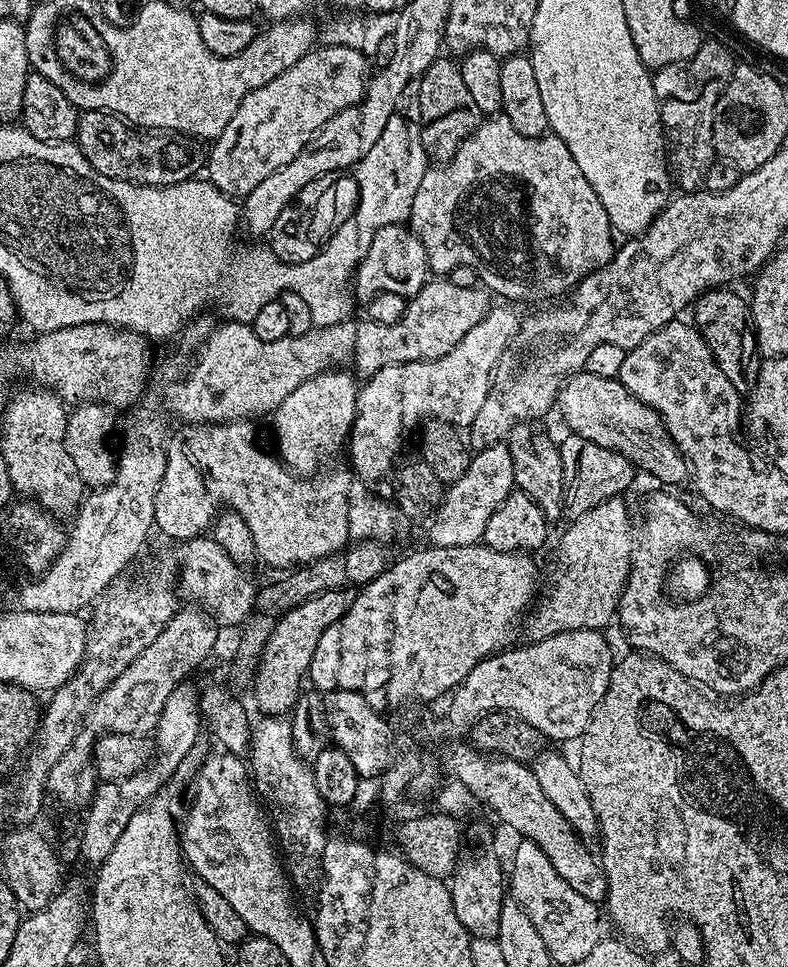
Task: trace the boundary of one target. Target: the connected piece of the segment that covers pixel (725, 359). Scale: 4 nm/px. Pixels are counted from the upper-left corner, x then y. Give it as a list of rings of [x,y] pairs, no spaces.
[[[709,290],[703,293],[691,309],[691,319],[706,346],[712,349],[718,370],[722,370],[722,374],[726,374],[726,378],[730,378],[730,382],[734,382],[737,390],[744,394],[756,385],[762,357],[758,350],[756,331],[752,328],[749,301],[745,297],[743,300],[736,292],[728,291],[732,290]]]

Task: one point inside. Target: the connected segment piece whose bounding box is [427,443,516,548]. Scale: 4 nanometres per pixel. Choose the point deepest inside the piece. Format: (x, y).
(468, 503)

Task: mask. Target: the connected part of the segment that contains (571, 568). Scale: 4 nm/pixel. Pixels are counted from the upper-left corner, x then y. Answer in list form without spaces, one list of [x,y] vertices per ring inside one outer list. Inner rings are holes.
[[[619,496],[614,499],[607,499],[606,502],[599,503],[598,506],[594,506],[594,509],[588,510],[585,514],[575,517],[570,522],[572,524],[563,532],[554,554],[554,568],[548,578],[549,586],[546,590],[546,598],[544,600],[542,598],[533,607],[530,614],[530,620],[532,616],[532,636],[530,636],[530,638],[533,643],[552,637],[556,633],[569,632],[570,630],[594,629],[596,631],[601,631],[606,628],[605,625],[611,618],[613,621],[613,618],[619,609],[619,600],[624,591],[625,582],[628,580],[628,576],[634,563],[634,553],[636,550],[635,546],[632,546],[632,514],[623,500],[624,498]]]

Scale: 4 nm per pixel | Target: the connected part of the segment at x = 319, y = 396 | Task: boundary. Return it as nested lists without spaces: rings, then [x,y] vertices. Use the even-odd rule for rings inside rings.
[[[348,370],[323,372],[302,382],[298,390],[286,394],[284,401],[270,416],[279,459],[301,477],[311,477],[315,473],[312,471],[320,464],[320,448],[345,447],[352,433],[352,423],[356,421],[357,395],[357,377]]]

